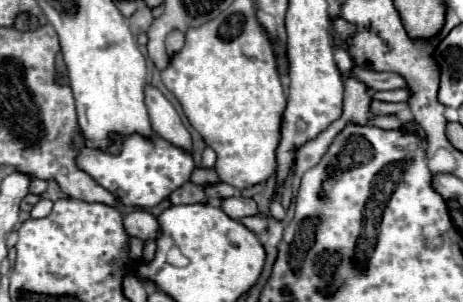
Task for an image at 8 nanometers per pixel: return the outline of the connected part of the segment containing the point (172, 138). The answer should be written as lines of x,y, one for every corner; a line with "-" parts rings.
146,84
146,108
148,108
148,114
150,114
152,130
158,136
166,138
168,142
172,142
178,148
192,152
192,138
190,138
188,130
184,128
176,108
152,84

